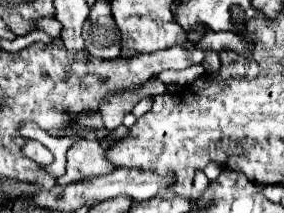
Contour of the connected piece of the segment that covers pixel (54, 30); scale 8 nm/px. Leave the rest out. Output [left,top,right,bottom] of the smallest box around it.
[37,17,61,37]

